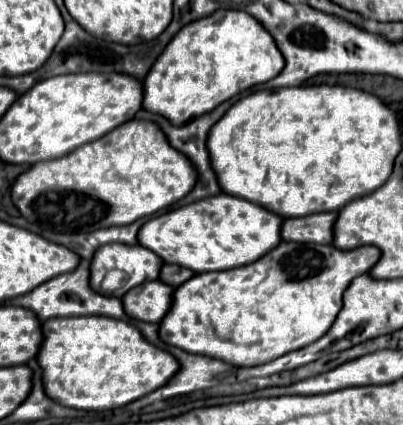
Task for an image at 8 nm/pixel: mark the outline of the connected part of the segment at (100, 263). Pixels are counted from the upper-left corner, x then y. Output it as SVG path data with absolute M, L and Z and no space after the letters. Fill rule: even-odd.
M105 244L93 256L91 286L93 286L93 290L101 292L101 280L105 278L105 274L113 268L123 270L127 274L127 282L123 288L113 292L113 296L121 298L131 288L135 288L147 280L157 280L161 266L163 266L163 260L141 244L135 244L135 246Z

